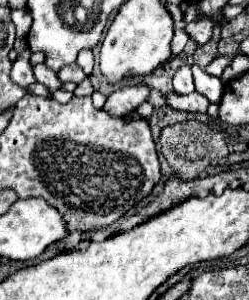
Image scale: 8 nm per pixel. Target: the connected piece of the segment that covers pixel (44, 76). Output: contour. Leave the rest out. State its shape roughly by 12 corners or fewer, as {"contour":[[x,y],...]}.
{"contour":[[37,64],[37,82],[49,90],[61,88],[53,70],[45,64]]}

